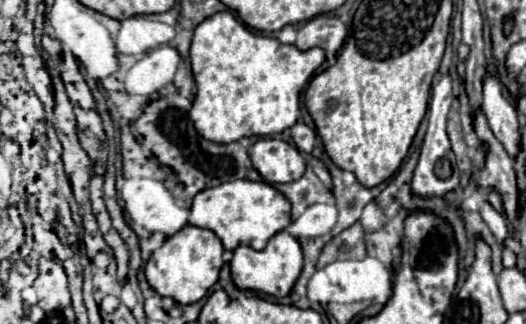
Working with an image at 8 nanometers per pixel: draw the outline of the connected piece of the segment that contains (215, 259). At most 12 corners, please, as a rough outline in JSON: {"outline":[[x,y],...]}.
{"outline":[[186,226],[146,262],[148,284],[194,304],[218,280],[222,242]]}

